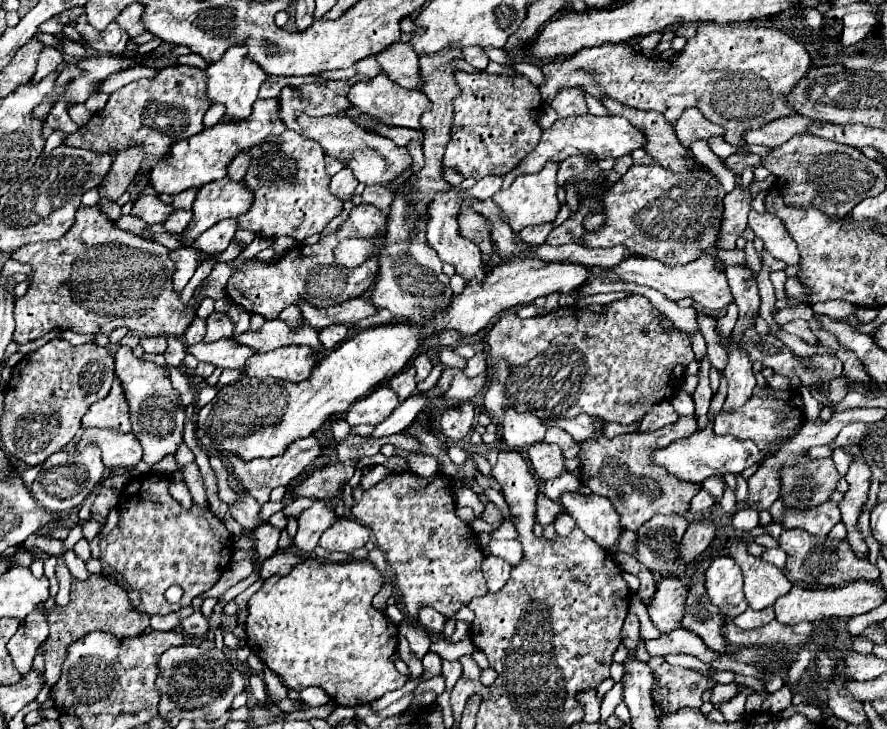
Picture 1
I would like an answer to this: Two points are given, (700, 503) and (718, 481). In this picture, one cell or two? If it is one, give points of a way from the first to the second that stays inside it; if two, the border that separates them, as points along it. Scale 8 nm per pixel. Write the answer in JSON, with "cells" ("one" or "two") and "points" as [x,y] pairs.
{"cells":"two","points":[[702,489],[706,490],[714,498],[714,504],[711,511]]}

